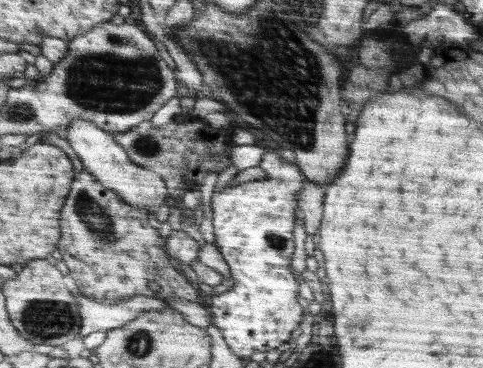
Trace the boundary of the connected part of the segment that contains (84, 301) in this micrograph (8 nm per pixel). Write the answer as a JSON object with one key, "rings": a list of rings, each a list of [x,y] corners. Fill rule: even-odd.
{"rings":[[[80,291],[73,296],[78,303],[81,316],[79,334],[83,337],[95,332],[106,333],[109,330],[126,326],[128,322],[136,320],[136,317],[144,312],[170,308],[164,300],[144,295],[131,296],[116,303],[94,301]]]}

